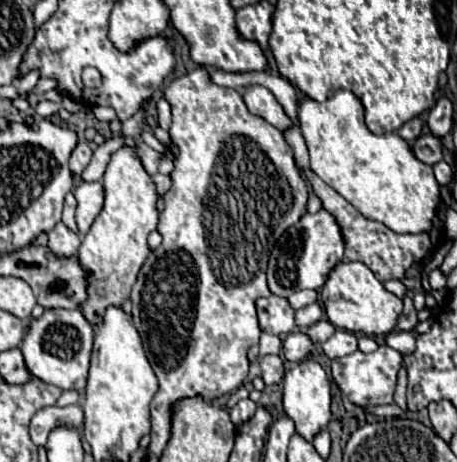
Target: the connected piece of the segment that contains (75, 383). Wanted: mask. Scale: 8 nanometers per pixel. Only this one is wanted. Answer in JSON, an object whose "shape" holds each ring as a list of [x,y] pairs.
{"shape":[[[47,309],[41,319],[29,321],[31,331],[25,335],[21,343],[21,351],[29,371],[63,391],[77,389],[79,393],[85,391],[87,385],[87,369],[89,369],[89,355],[93,347],[93,329],[83,317],[79,309]]]}

